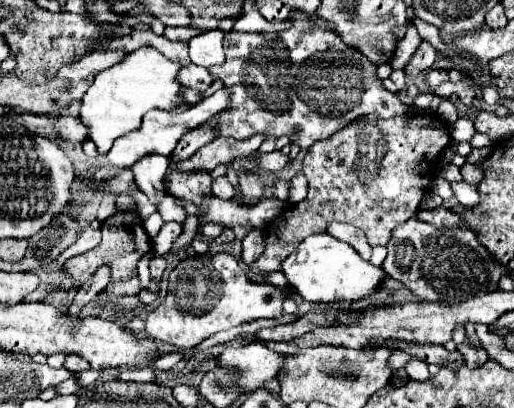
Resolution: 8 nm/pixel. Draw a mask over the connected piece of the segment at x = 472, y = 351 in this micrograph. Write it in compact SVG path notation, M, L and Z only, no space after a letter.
M466 337L466 339L464 339L460 345L458 345L458 351L462 353L464 361L466 361L470 367L482 365L482 363L488 359L486 349L482 349L482 345L472 345L468 337Z

